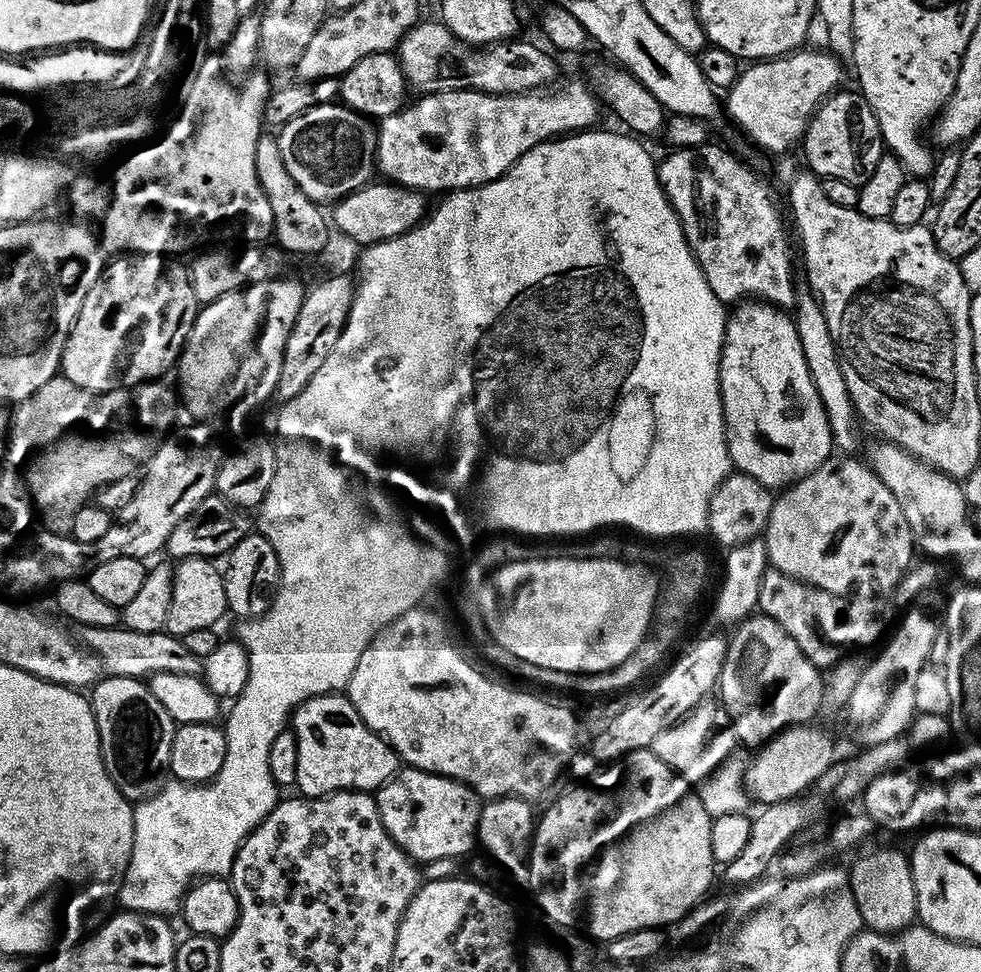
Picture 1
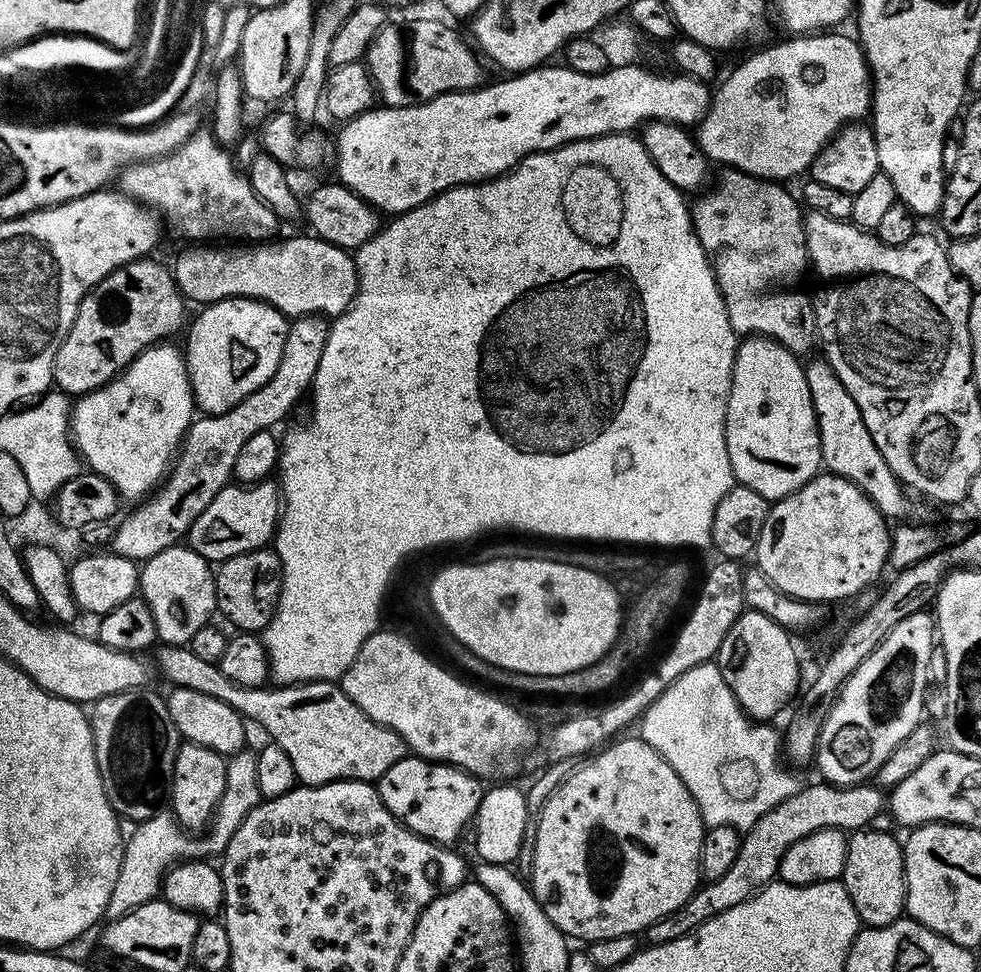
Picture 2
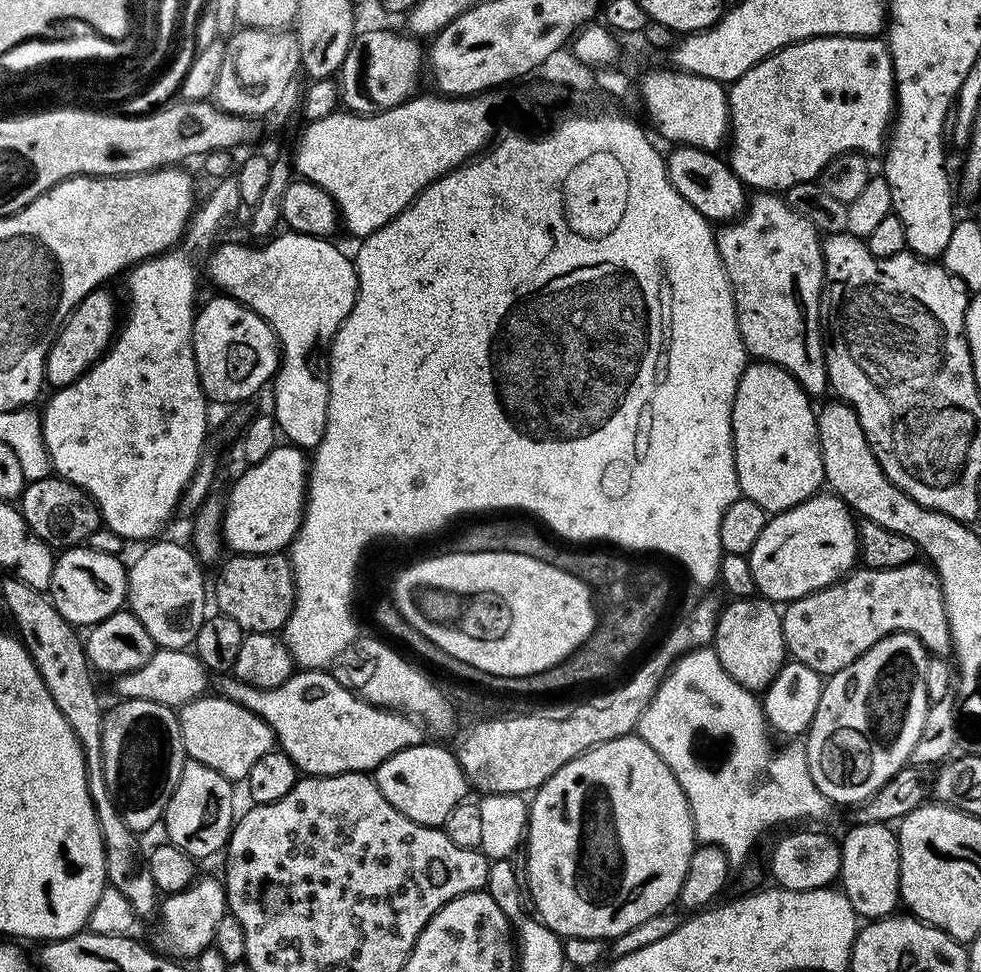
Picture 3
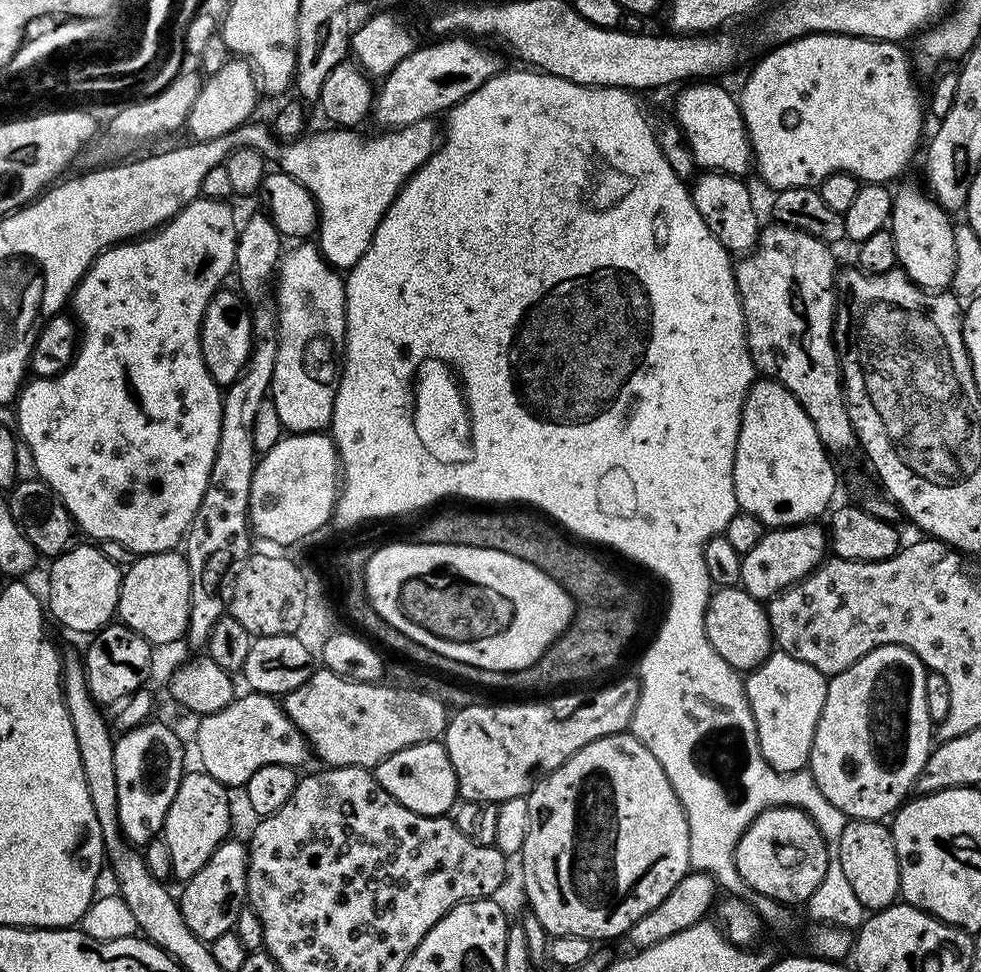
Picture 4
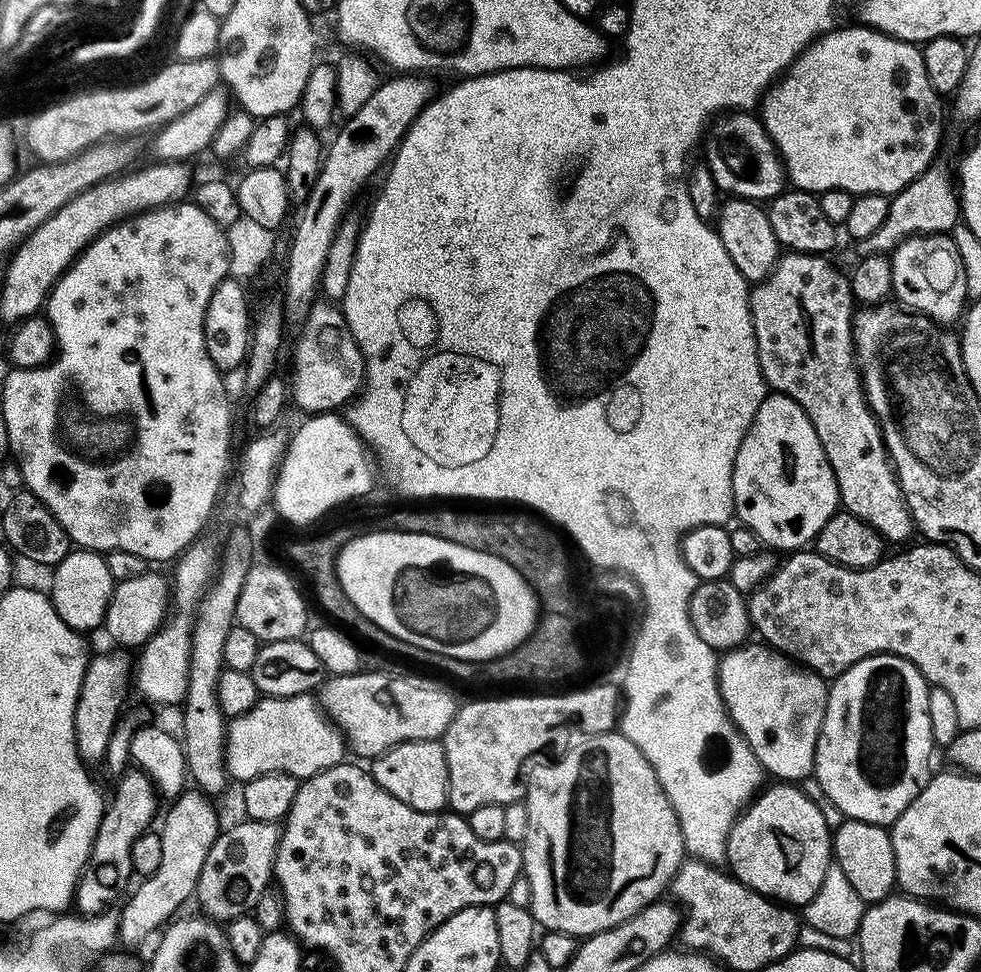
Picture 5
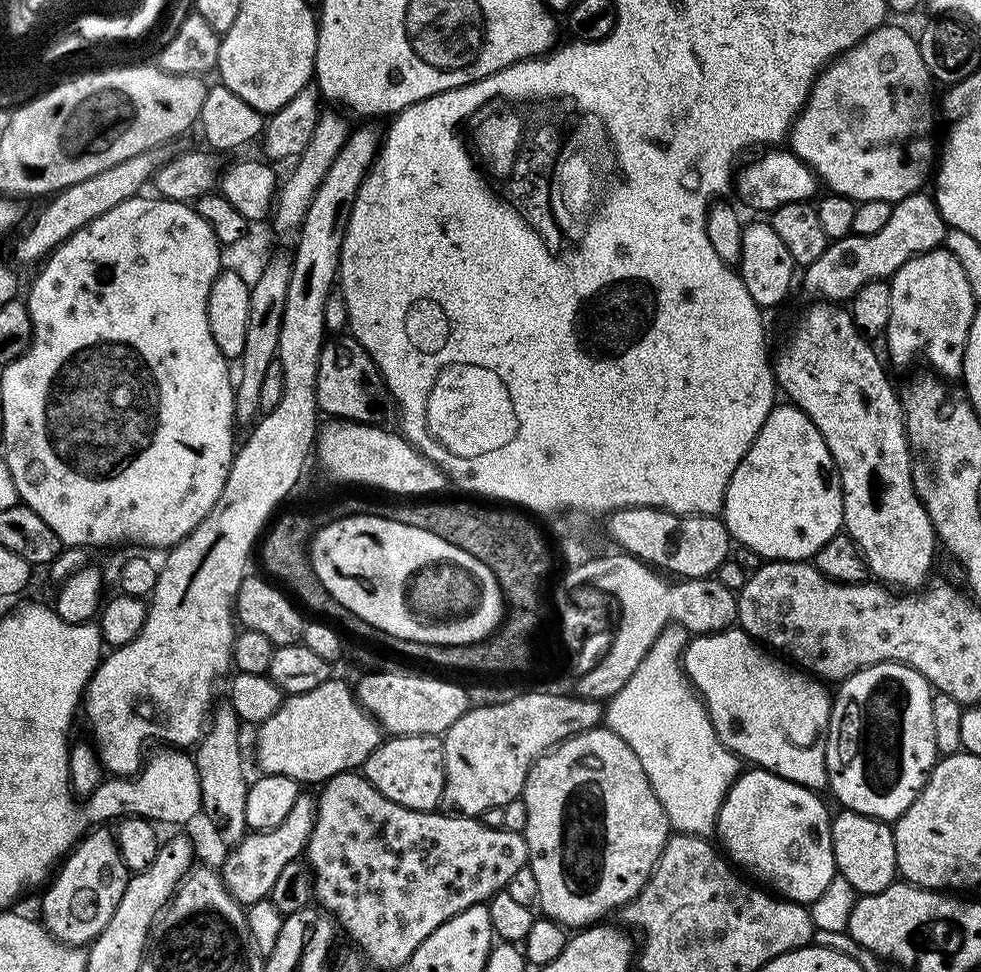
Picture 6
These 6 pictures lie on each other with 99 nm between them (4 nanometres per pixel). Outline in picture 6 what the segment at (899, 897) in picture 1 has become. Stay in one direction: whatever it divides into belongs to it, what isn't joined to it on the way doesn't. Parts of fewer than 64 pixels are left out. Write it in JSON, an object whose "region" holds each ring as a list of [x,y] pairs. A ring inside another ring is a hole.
{"region":[[[840,810],[831,817],[834,862],[839,876],[853,887],[856,894],[869,896],[897,883],[894,834],[885,821],[875,820],[857,812]]]}

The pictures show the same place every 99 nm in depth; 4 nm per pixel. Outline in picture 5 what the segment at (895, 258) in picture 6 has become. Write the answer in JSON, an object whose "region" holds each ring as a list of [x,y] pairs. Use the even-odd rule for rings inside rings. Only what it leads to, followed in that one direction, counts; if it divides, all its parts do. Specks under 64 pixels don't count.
{"region":[[[937,158],[922,175],[910,182],[910,186],[889,199],[886,222],[882,222],[870,238],[859,241],[858,248],[864,254],[891,254],[906,238],[930,232],[948,234],[961,220],[960,194],[953,165],[951,168],[943,158]]]}

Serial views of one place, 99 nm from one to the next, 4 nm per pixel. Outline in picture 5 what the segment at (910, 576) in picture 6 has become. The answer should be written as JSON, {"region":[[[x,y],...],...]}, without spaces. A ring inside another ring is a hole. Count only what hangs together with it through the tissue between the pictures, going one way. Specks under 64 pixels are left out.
{"region":[[[785,251],[773,266],[772,273],[749,291],[760,373],[772,392],[781,392],[798,402],[798,406],[802,406],[810,418],[814,434],[818,434],[818,442],[822,442],[822,450],[826,450],[826,458],[834,470],[843,511],[874,526],[874,530],[878,530],[885,541],[904,540],[914,532],[912,515],[904,501],[896,472],[892,469],[892,459],[884,445],[880,422],[868,406],[864,382],[856,367],[856,349],[852,347],[852,281],[845,273],[843,276],[828,259],[827,255]]]}

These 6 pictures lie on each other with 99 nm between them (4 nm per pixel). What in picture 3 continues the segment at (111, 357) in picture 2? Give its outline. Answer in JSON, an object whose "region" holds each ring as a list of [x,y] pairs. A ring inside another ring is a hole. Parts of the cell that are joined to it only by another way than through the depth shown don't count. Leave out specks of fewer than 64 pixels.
{"region":[[[101,286],[94,289],[60,326],[56,333],[56,340],[50,346],[46,366],[44,367],[44,379],[53,389],[65,388],[72,384],[78,377],[87,372],[101,356],[108,350],[118,331],[118,316],[116,320],[116,300],[108,293],[107,287]]]}

